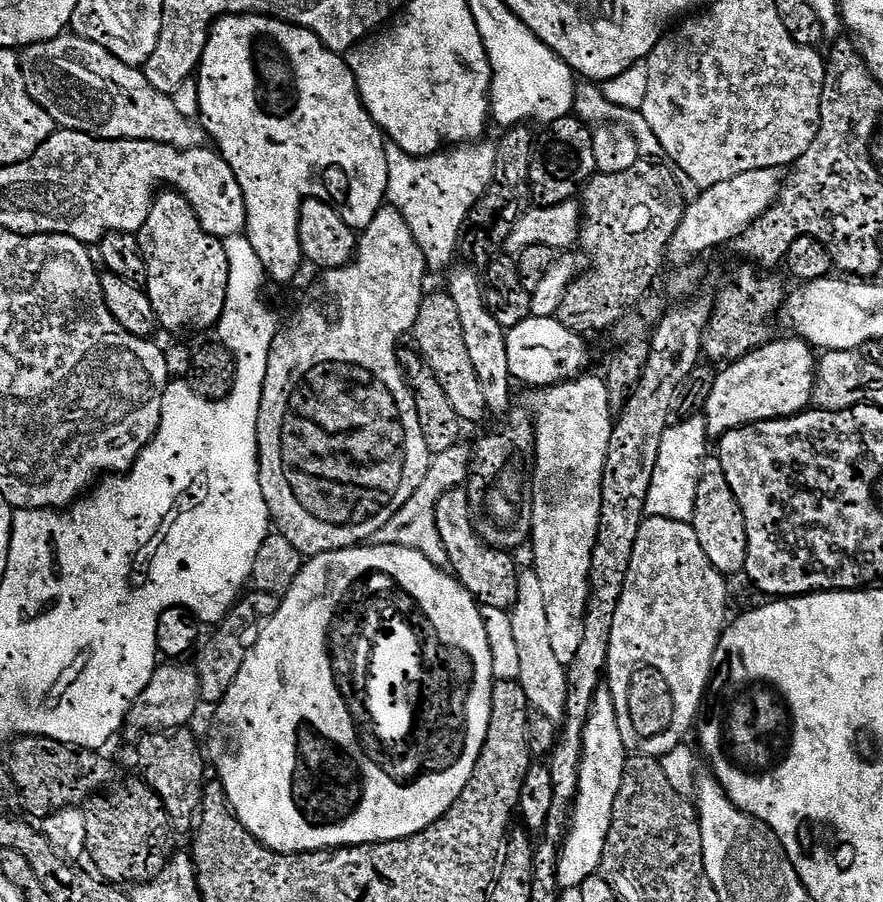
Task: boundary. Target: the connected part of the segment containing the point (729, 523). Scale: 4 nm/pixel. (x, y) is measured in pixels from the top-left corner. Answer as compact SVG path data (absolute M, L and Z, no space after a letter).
M709 455L702 465L700 481L696 484L694 514L690 523L692 529L698 534L698 542L706 558L710 558L710 562L719 572L731 574L745 569L744 563L748 557L748 535L744 525L744 515L730 490L730 482L726 482L726 474L720 465L719 455Z

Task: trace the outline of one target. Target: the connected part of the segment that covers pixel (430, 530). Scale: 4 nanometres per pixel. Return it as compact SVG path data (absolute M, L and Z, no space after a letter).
M464 442L455 444L450 446L450 450L442 450L431 457L426 478L422 478L418 490L414 490L414 494L408 501L396 509L394 518L390 518L390 522L386 522L380 530L375 532L375 543L393 544L394 546L402 546L410 550L418 550L418 554L422 554L439 568L447 569L449 567L446 546L442 546L442 534L438 534L436 506L438 498L446 490L461 487L469 479L470 473L473 471L474 452L473 449L471 452L466 444Z

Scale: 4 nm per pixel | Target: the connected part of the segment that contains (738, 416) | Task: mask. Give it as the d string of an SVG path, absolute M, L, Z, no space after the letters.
M773 338L762 347L755 348L749 356L729 363L725 367L728 369L713 382L712 389L708 392L708 401L704 404L705 414L703 413L709 433L713 437L719 438L731 428L741 428L744 424L756 424L759 420L779 420L794 416L809 407L818 360L812 345L799 338L788 339L792 340Z

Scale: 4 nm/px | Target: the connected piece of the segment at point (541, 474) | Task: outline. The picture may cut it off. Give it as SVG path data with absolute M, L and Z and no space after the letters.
M590 374L541 388L535 395L536 401L530 407L536 429L536 469L532 476L530 472L530 549L536 559L534 569L541 583L548 617L580 618L588 605L588 575L598 538L602 478L614 413L610 410L604 380Z

